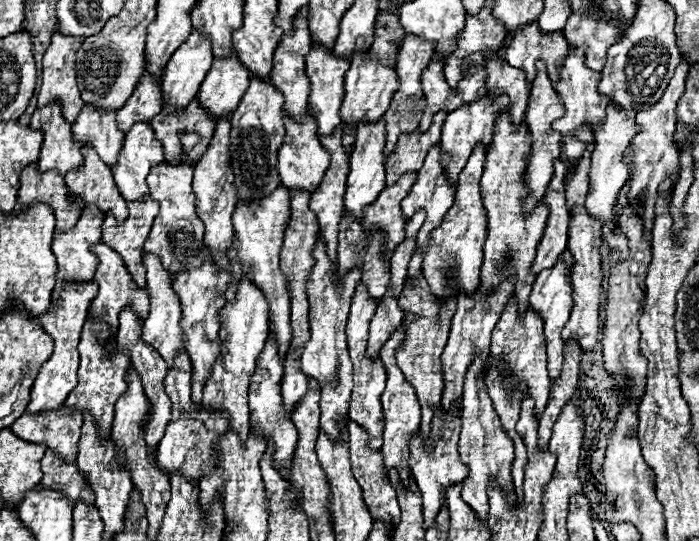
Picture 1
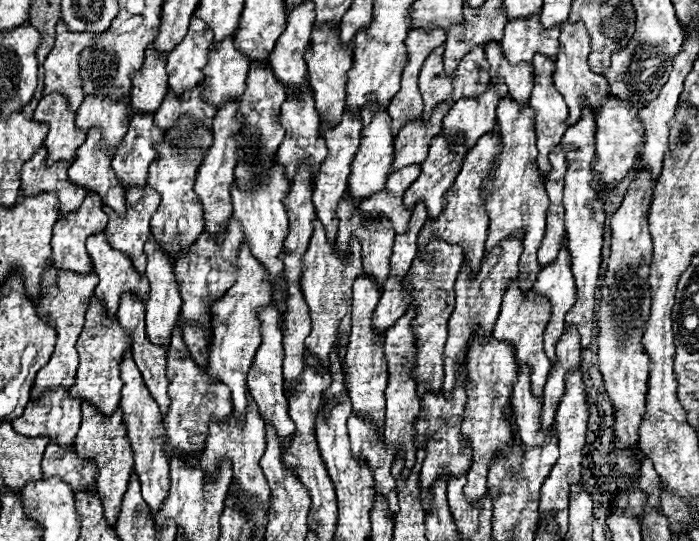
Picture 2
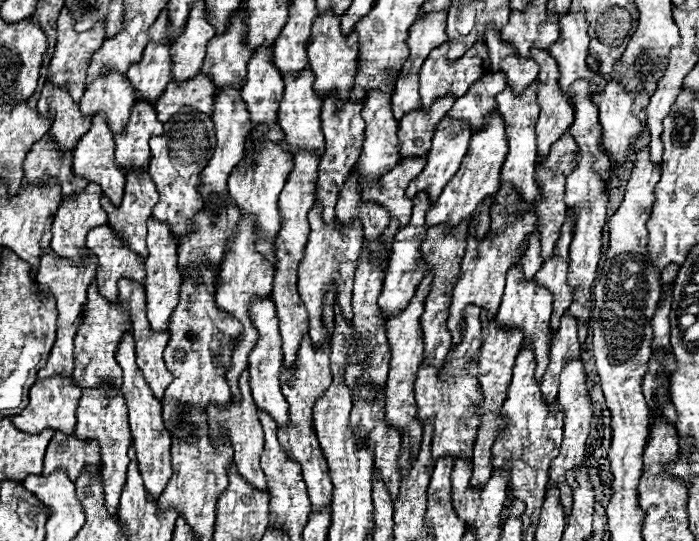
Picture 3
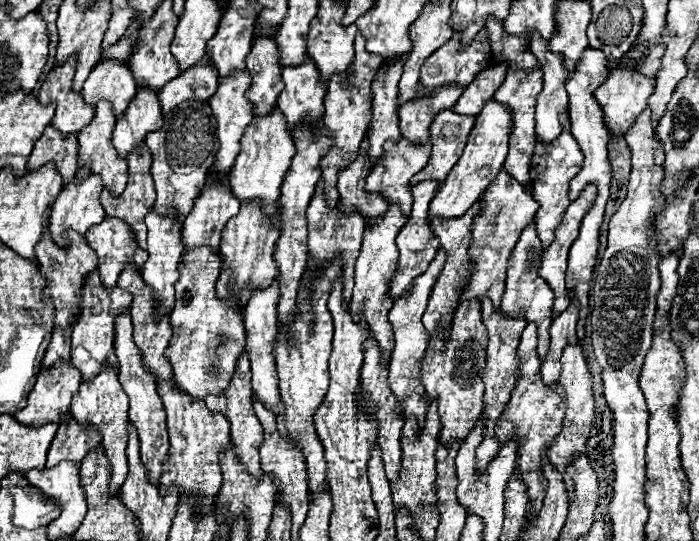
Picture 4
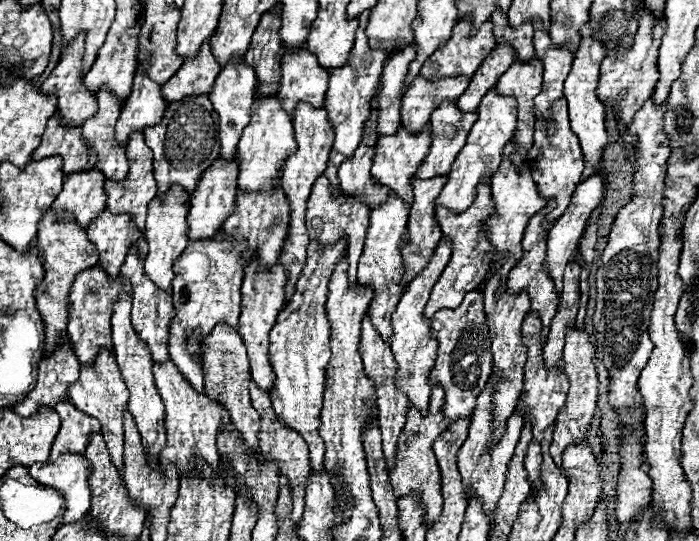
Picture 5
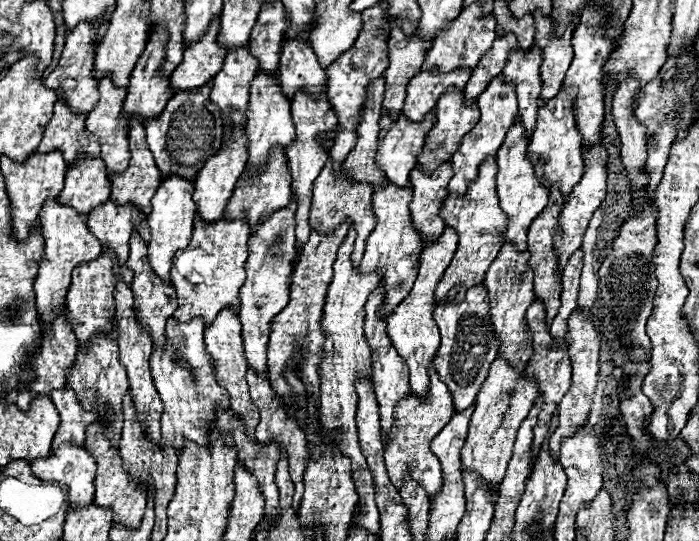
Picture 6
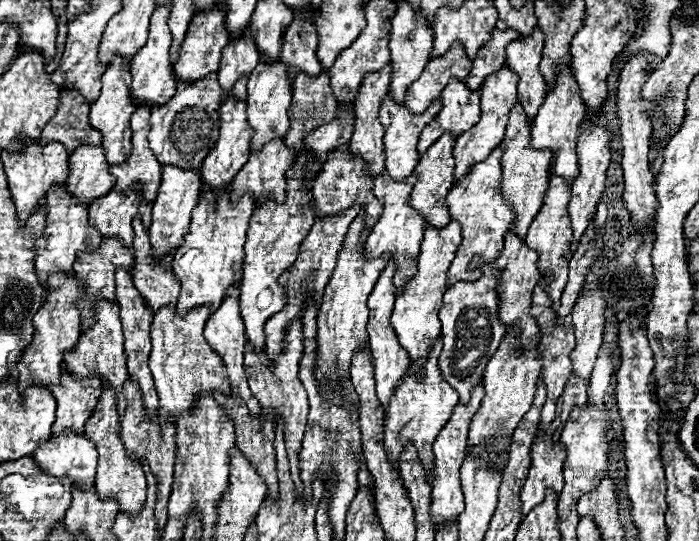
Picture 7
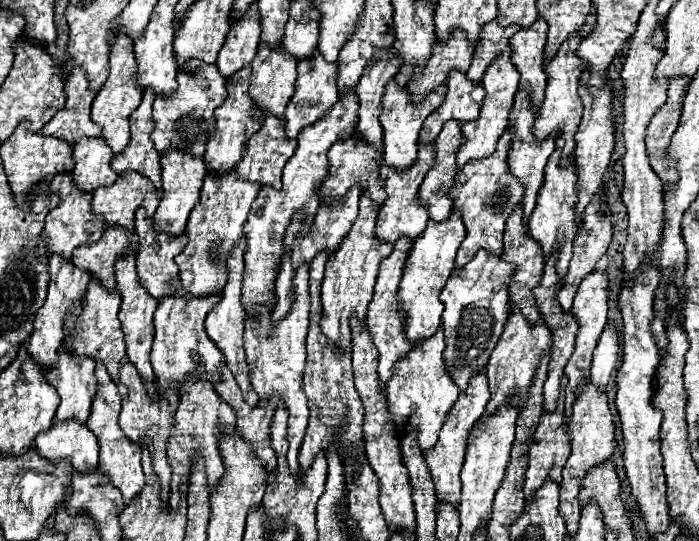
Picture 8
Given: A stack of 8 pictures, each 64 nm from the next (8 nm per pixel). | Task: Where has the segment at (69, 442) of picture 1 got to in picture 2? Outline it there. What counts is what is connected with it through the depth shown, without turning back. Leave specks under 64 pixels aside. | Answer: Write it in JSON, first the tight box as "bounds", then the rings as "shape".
{"bounds":[12,388,80,446],"shape":[[[56,388],[56,390],[46,390],[44,396],[40,396],[38,400],[32,400],[24,414],[16,420],[12,420],[12,428],[24,436],[32,436],[32,438],[40,438],[40,436],[48,436],[50,440],[56,440],[60,446],[72,446],[76,432],[80,428],[80,400],[70,396],[70,390],[66,388]]]}

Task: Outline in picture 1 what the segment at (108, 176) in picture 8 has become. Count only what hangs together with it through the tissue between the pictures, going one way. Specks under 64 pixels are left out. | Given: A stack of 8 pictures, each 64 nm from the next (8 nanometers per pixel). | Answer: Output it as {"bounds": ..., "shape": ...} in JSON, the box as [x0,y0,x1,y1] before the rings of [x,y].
{"bounds":[52,204,104,300],"shape":[[[88,204],[78,222],[76,222],[76,228],[70,228],[66,232],[56,232],[54,234],[54,240],[52,240],[52,250],[56,254],[56,260],[58,260],[58,274],[56,274],[56,286],[54,286],[54,292],[52,292],[52,298],[58,300],[60,292],[62,292],[62,286],[66,282],[84,282],[84,280],[90,280],[94,278],[94,272],[96,272],[96,266],[98,266],[98,258],[90,252],[90,246],[100,242],[100,236],[102,236],[102,222],[104,222],[104,212],[100,212],[96,208],[96,204]]]}

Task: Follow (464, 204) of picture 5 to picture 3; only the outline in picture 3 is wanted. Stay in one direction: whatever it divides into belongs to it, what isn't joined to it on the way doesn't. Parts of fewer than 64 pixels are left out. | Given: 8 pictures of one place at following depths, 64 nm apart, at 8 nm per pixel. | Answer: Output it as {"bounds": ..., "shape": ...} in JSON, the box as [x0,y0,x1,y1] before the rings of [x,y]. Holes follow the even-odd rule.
{"bounds":[426,110,508,238],"shape":[[[498,110],[490,112],[488,118],[484,120],[484,126],[472,134],[468,152],[460,164],[460,170],[452,176],[452,180],[444,186],[444,192],[440,198],[428,208],[426,212],[426,228],[436,226],[436,224],[460,224],[462,218],[470,218],[470,222],[478,223],[478,238],[486,234],[490,228],[490,206],[491,204],[482,203],[486,196],[492,196],[498,190],[500,184],[500,168],[502,162],[506,160],[508,154],[508,144],[506,144],[506,128],[504,128],[504,118]],[[481,204],[481,217],[475,218],[476,208]]]}

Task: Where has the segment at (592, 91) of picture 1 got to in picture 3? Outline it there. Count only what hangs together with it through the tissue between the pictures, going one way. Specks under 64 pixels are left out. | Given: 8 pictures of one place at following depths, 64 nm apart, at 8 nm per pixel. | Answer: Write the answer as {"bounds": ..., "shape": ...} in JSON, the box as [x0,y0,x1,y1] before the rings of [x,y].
{"bounds":[550,12,606,98],"shape":[[[566,12],[560,16],[560,38],[552,44],[550,54],[560,66],[560,88],[568,98],[568,86],[578,78],[588,78],[598,84],[596,92],[600,92],[600,88],[606,84],[606,78],[590,72],[586,66],[588,42],[588,22],[584,12]]]}

